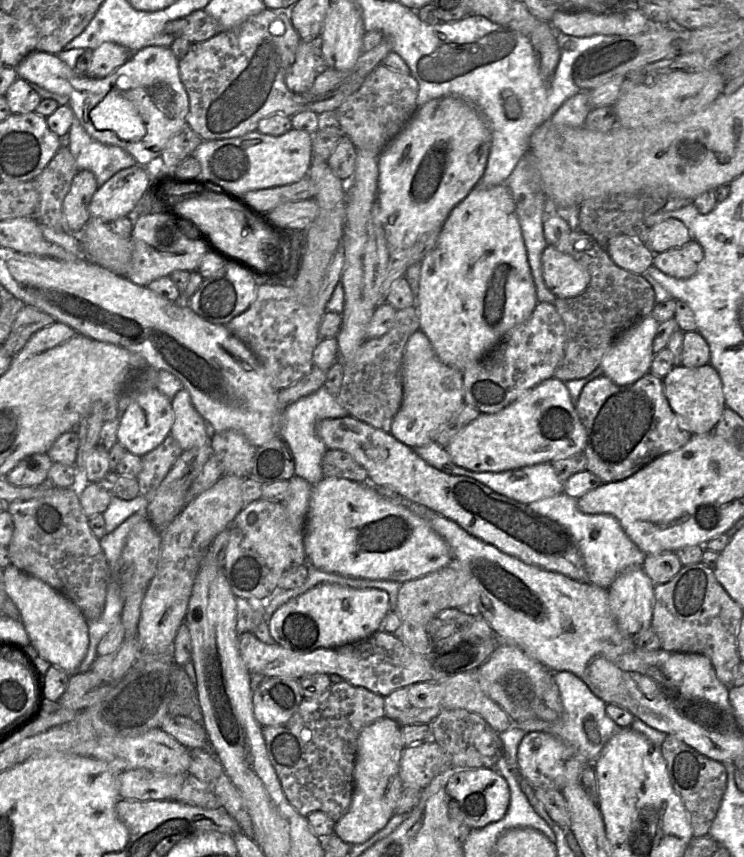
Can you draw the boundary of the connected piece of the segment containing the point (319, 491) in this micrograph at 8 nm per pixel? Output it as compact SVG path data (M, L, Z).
M323 477L313 485L303 541L311 567L352 578L404 583L446 568L453 561L447 542L406 506L388 498L369 482L341 478Z

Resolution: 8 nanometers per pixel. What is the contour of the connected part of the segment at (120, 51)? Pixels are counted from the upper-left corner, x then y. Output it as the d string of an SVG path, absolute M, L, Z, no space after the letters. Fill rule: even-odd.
M104 42L93 50L92 61L85 75L105 78L124 65L132 52L117 43Z

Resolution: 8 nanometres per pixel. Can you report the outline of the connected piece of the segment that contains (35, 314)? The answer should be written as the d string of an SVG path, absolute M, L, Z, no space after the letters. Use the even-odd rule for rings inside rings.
M23 307L17 314L11 332L3 344L4 349L14 358L36 331L54 322L55 319L51 315L35 307Z

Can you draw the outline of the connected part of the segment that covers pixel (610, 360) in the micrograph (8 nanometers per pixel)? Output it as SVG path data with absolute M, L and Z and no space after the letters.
M650 314L624 331L602 358L603 375L619 386L627 386L650 372L654 358L653 339L658 323Z

